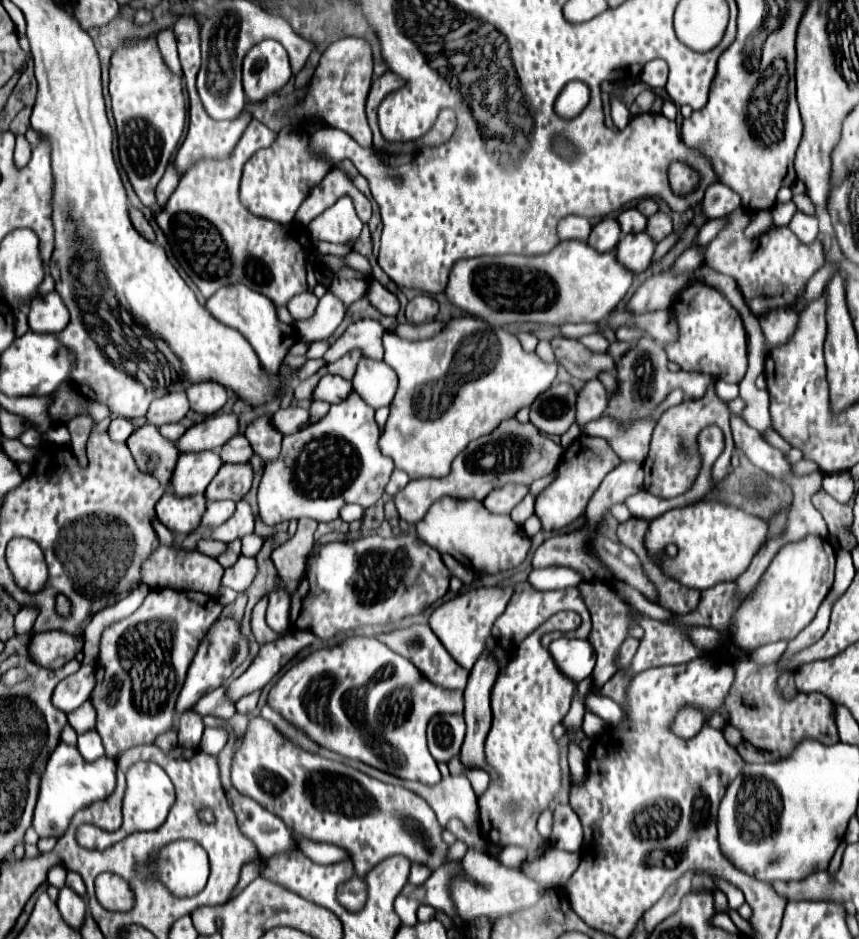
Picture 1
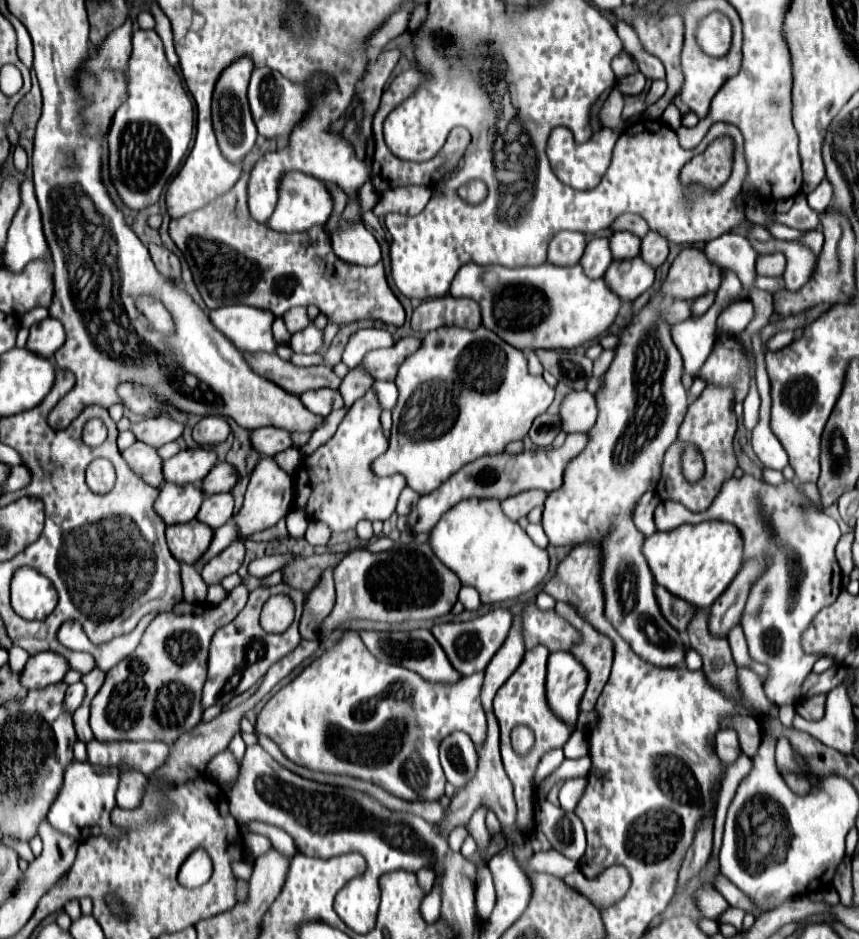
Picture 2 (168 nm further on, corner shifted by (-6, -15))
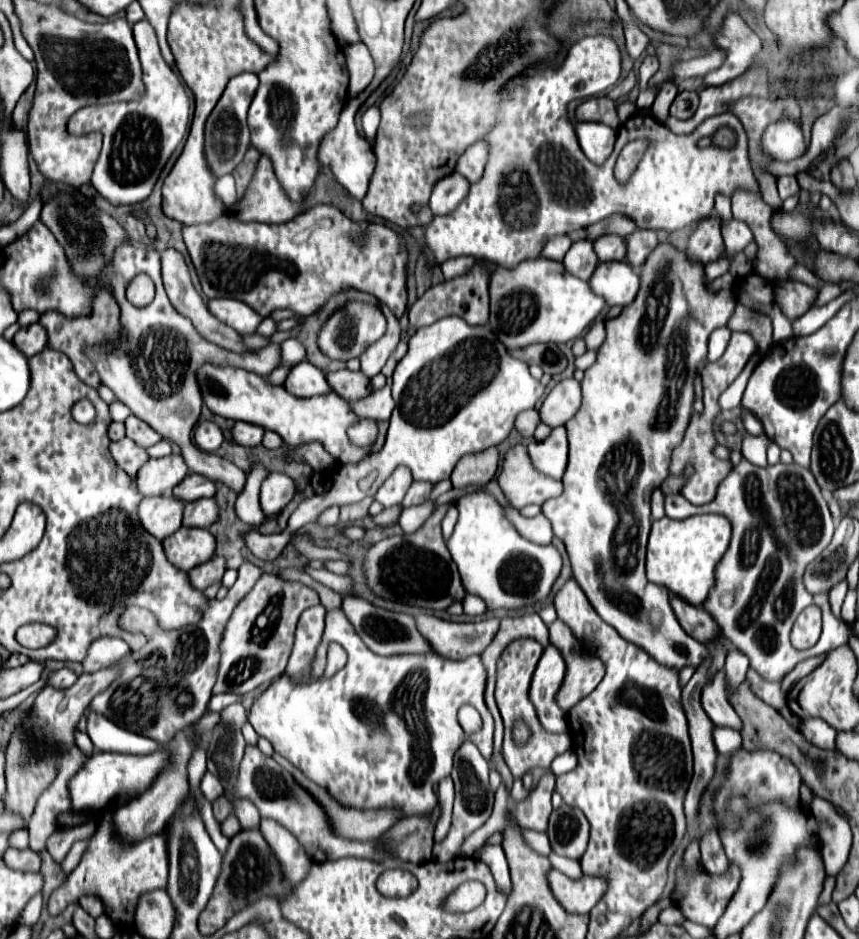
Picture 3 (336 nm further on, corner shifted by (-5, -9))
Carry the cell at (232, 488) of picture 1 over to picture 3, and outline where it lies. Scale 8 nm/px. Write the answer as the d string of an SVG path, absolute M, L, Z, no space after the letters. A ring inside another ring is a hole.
M199 499L199 501L191 501L185 505L185 513L183 513L183 525L189 527L211 527L215 521L219 519L219 505L217 499Z

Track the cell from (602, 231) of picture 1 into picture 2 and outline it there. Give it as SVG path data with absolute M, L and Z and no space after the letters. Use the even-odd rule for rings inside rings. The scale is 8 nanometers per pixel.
M592 239L586 245L584 255L580 259L582 269L590 279L600 279L610 263L612 263L612 253L608 251L608 239Z

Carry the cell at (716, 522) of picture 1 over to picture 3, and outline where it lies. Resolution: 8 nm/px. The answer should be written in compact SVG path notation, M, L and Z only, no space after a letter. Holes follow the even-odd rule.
M693 515L683 521L663 517L653 521L651 549L647 545L647 579L667 587L691 605L703 605L715 587L715 569L731 539L731 523L723 515Z

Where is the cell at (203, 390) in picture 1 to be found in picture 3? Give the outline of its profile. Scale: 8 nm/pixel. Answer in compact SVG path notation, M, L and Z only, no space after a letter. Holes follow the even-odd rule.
M199 421L195 427L195 445L207 453L213 453L223 443L223 433L215 421Z

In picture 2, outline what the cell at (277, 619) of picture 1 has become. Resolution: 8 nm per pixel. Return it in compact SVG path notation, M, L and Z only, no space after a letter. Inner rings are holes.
M278 583L272 587L256 587L250 597L246 607L236 615L236 619L232 619L228 625L220 627L214 637L212 637L212 645L210 645L210 659L208 659L208 681L204 685L204 693L202 693L202 707L210 707L210 705L228 705L236 695L248 691L254 683L258 683L266 671L280 661L284 655L288 655L290 651L294 651L300 643L300 633L298 633L298 621L304 609L304 603L308 599L308 593L302 589L294 589L286 583ZM278 593L286 593L292 597L294 605L296 605L296 619L294 623L284 631L284 633L266 633L260 627L260 611L262 605L266 603L268 597L278 595Z

